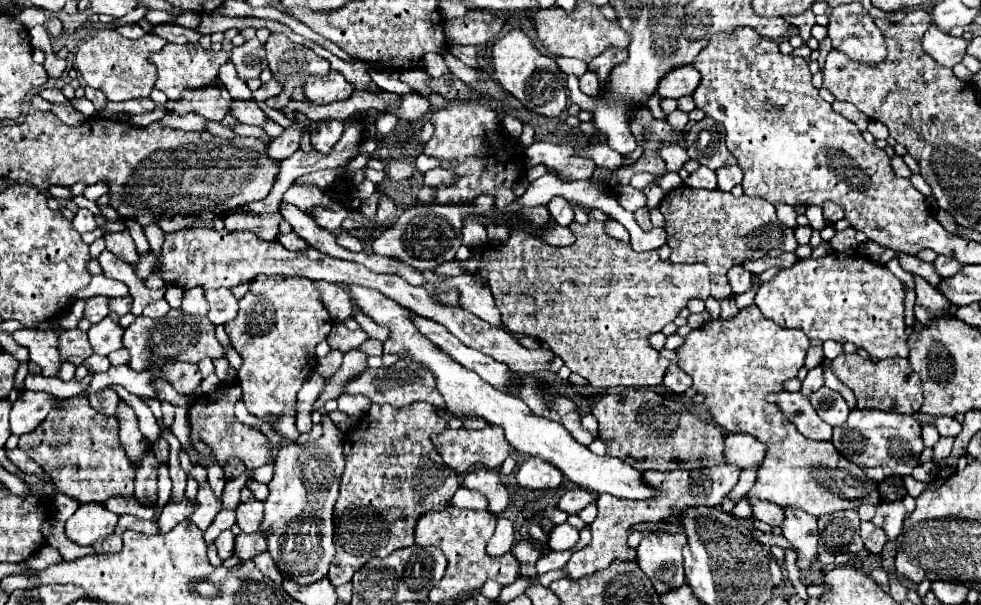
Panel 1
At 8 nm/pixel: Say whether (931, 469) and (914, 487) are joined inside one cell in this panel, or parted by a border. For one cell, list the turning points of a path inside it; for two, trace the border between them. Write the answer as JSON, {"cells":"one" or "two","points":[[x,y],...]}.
{"cells":"two","points":[[911,476],[913,477],[913,479],[916,479],[917,481],[922,481],[925,483],[934,483]]}

